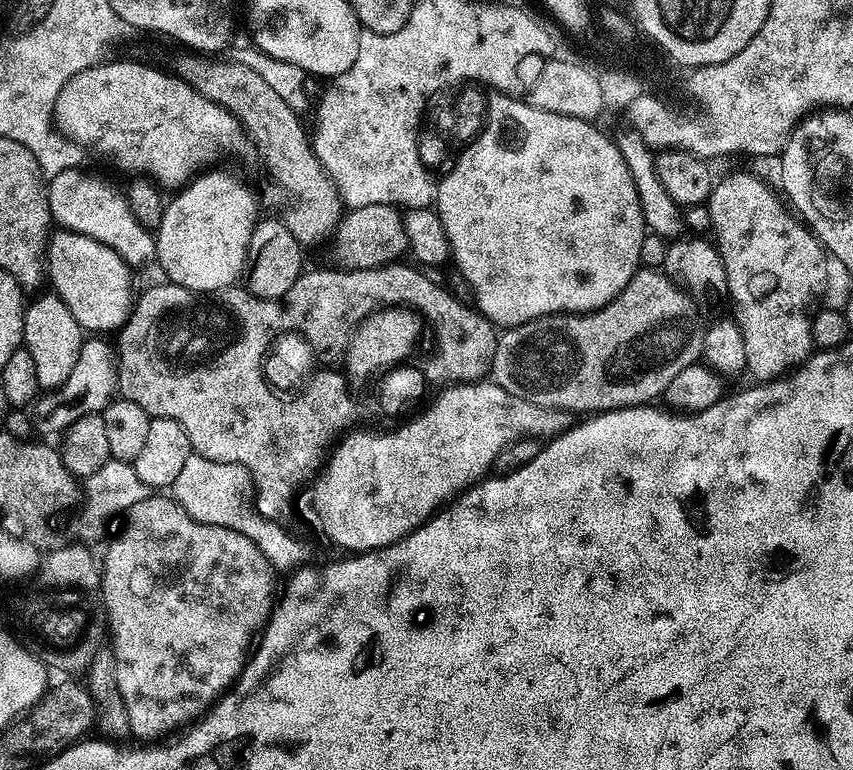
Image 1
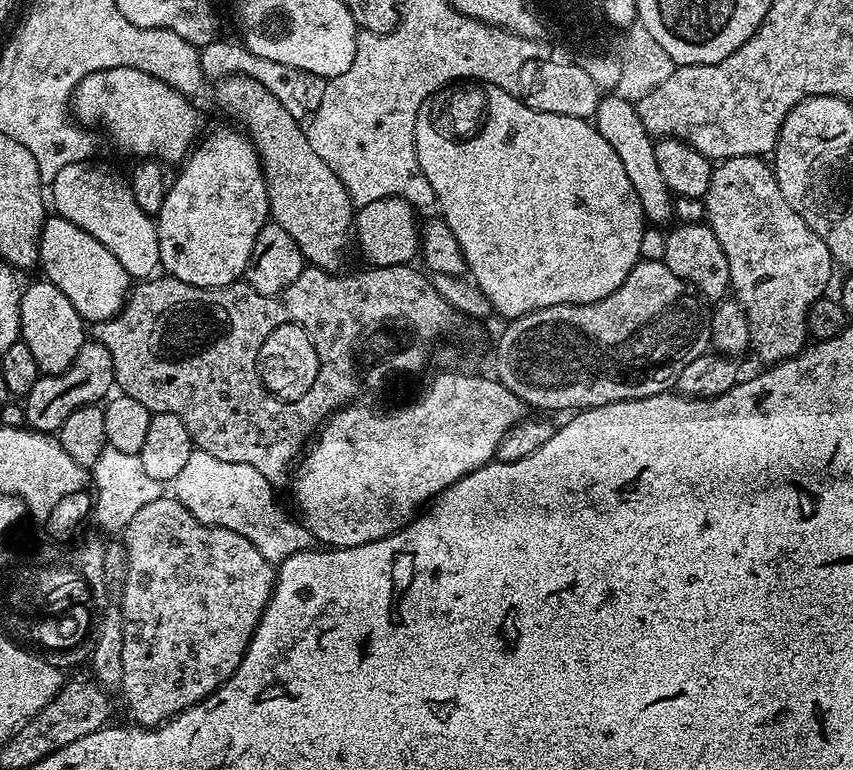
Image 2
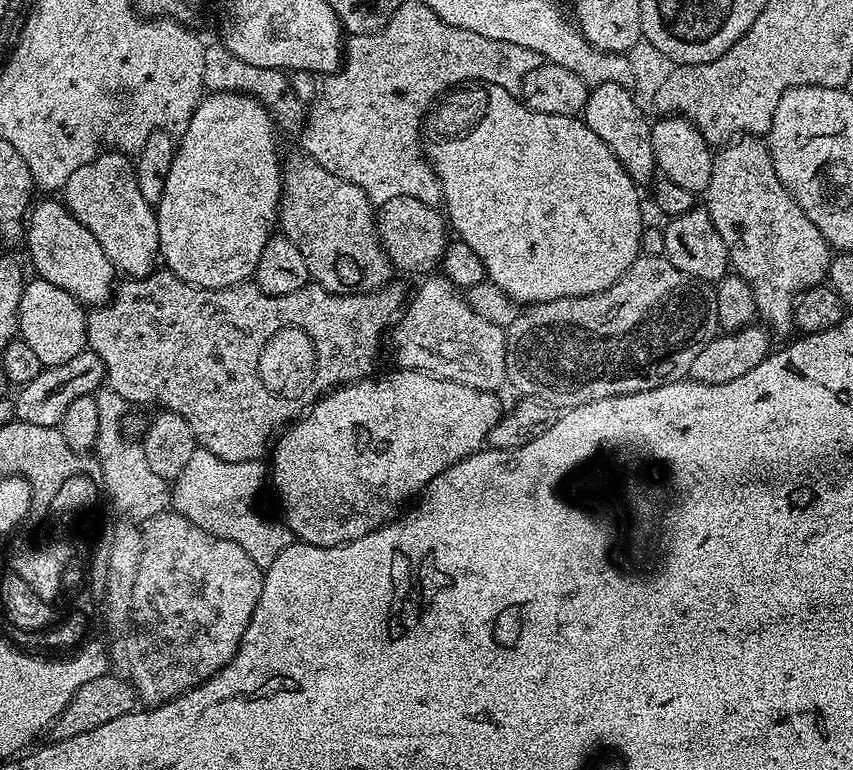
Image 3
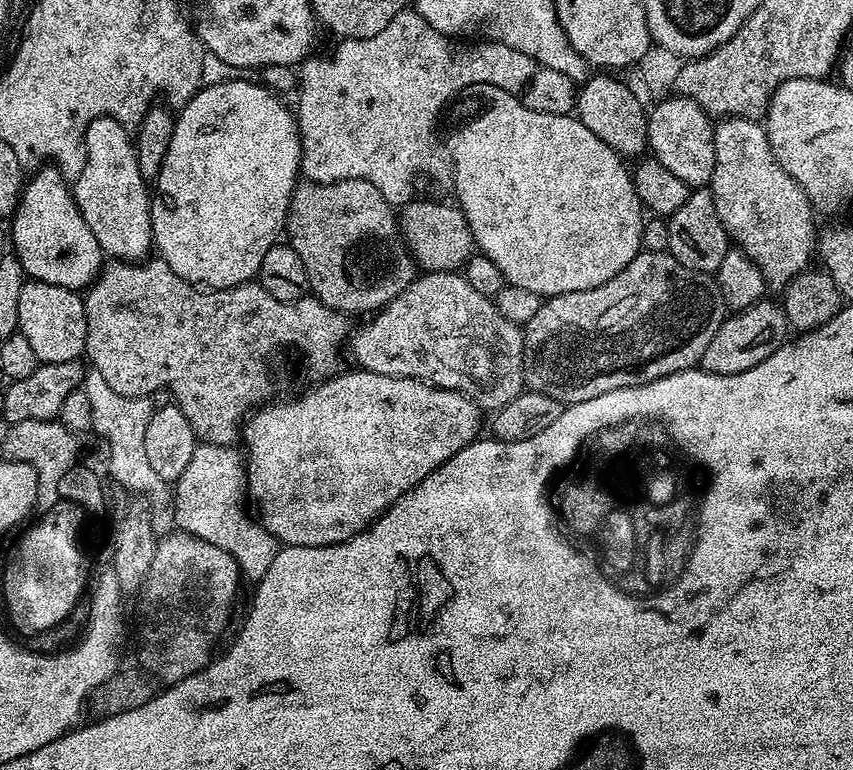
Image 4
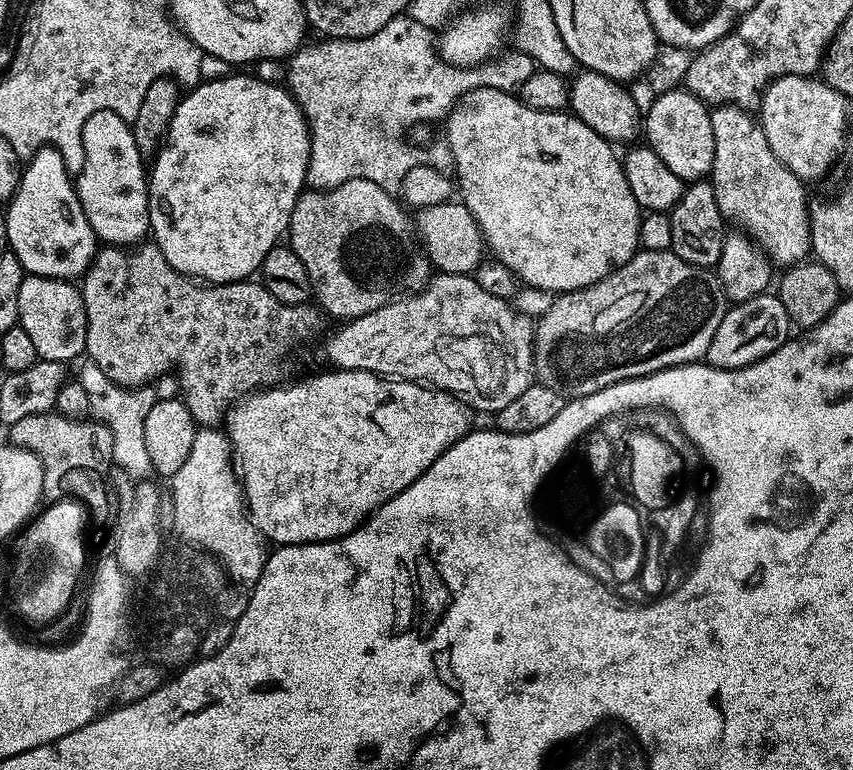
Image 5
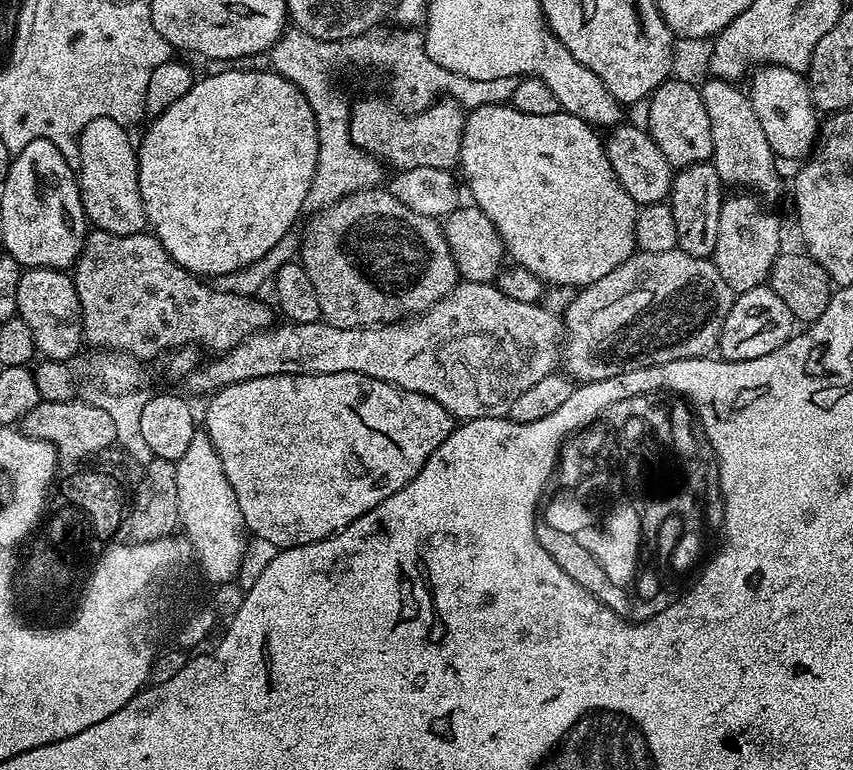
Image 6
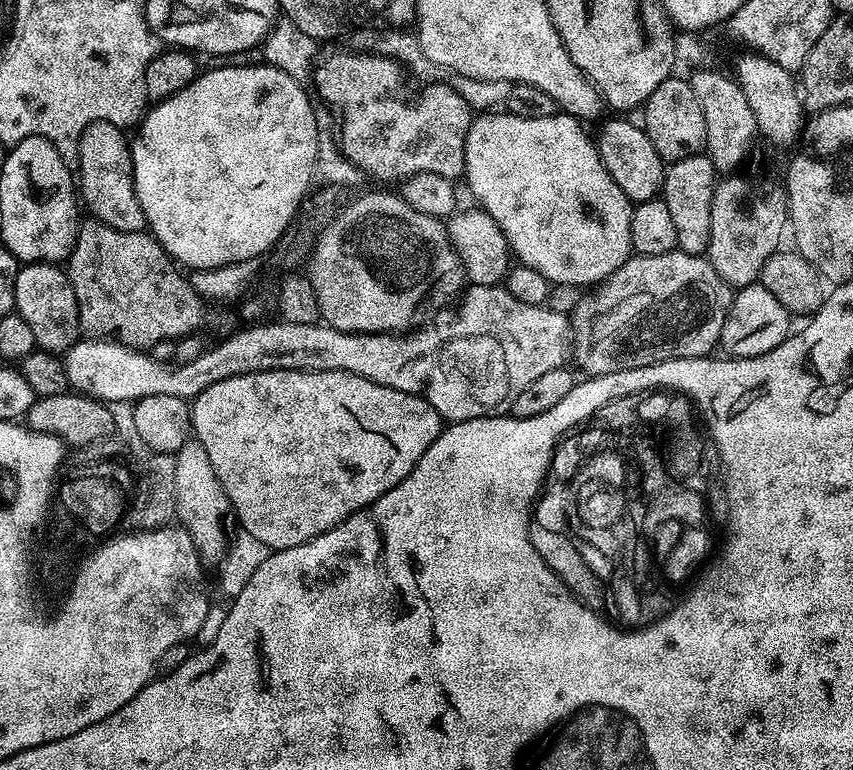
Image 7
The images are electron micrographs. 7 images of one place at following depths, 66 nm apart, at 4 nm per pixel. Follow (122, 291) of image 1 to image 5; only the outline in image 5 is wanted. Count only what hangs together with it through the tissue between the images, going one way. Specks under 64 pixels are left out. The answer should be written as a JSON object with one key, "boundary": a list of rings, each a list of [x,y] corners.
{"boundary":[[[45,146],[27,157],[16,192],[12,199],[7,201],[6,208],[8,213],[3,213],[2,218],[6,222],[8,248],[18,258],[18,262],[22,262],[27,275],[71,281],[83,277],[98,251],[98,239],[87,221],[86,214],[83,213],[73,177],[64,165],[62,154],[57,148]]]}

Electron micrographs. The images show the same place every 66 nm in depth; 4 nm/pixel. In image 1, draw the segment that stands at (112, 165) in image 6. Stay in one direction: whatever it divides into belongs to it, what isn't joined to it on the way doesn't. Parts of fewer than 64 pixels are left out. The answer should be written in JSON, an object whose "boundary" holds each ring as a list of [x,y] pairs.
{"boundary":[[[71,168],[49,177],[46,184],[47,204],[53,223],[69,232],[82,233],[96,241],[110,245],[132,268],[149,262],[155,257],[155,235],[134,218],[123,193],[104,181],[84,172]]]}

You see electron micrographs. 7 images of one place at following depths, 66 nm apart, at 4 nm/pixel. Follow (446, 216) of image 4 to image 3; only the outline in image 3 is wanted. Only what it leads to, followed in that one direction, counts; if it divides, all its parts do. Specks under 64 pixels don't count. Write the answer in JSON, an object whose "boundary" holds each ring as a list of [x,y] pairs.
{"boundary":[[[390,198],[390,202],[379,205],[376,212],[376,230],[380,234],[380,244],[388,255],[388,261],[393,264],[395,271],[400,272],[424,272],[420,274],[432,274],[441,267],[444,259],[444,250],[450,243],[450,225],[443,211],[437,210],[426,202],[418,202],[418,198]]]}

